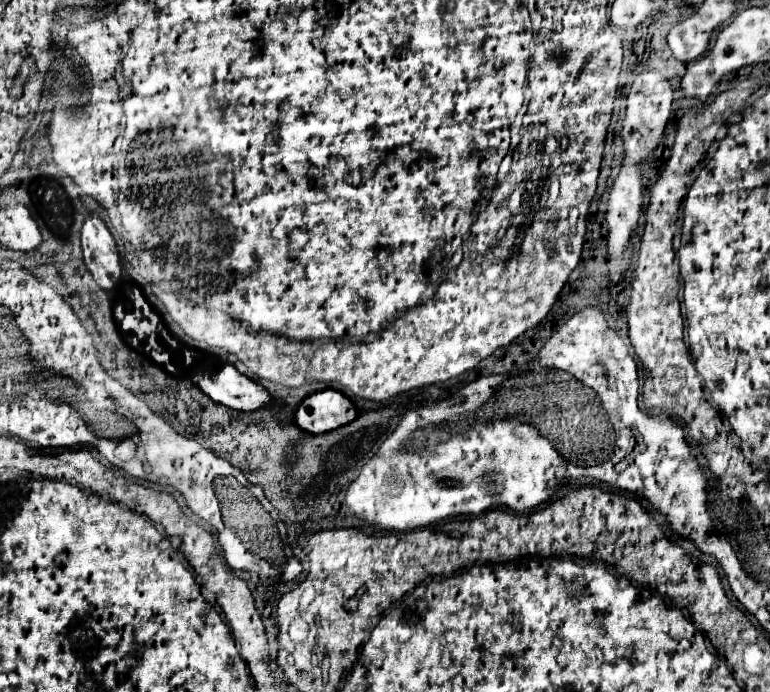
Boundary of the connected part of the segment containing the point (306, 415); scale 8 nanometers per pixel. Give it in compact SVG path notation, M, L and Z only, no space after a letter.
M321 390L305 396L293 414L293 422L311 434L323 434L351 422L357 416L353 402L337 390Z

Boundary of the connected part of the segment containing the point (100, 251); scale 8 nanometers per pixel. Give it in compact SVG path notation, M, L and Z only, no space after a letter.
M87 212L81 226L81 248L83 260L95 282L103 290L113 290L117 280L121 278L119 252L111 232L99 214Z

